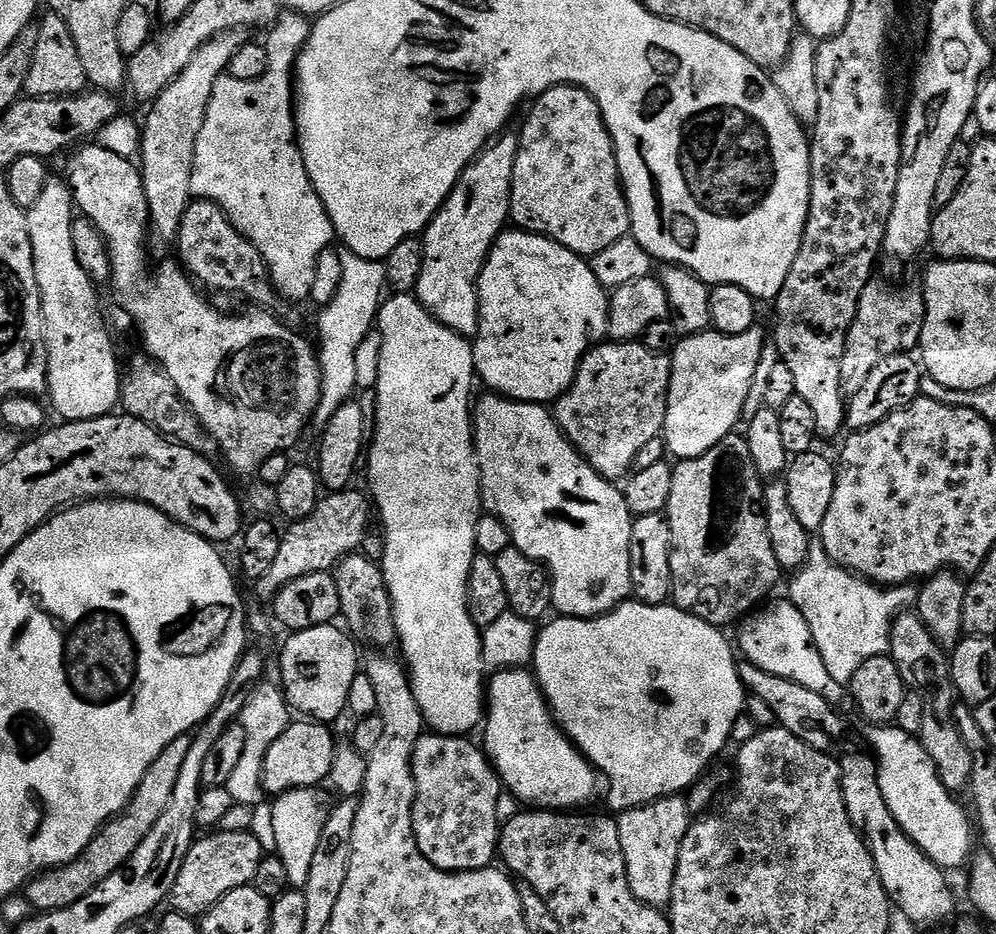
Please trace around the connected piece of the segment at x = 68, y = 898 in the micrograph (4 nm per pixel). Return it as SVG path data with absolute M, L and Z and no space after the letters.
M191 735L179 736L174 738L174 742L170 742L170 746L166 746L166 750L162 750L160 757L142 778L132 801L100 829L100 833L92 839L90 846L86 846L86 850L82 850L78 859L63 864L60 868L41 872L35 880L28 881L26 893L28 892L28 900L36 907L37 913L57 912L74 906L74 902L86 898L86 894L106 882L110 874L121 871L127 865L134 850L138 850L138 846L146 842L146 834L154 830L154 822L158 822L158 818L162 818L162 813L166 811L166 806L170 806L178 774L182 774L182 766L186 763L186 754L190 754L192 741Z

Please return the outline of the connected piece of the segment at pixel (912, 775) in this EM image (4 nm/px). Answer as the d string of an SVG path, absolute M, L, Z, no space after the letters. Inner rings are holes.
M872 726L867 729L868 744L871 755L876 762L878 770L878 786L882 786L882 798L886 798L886 806L890 806L890 814L894 814L894 822L902 826L902 830L925 852L939 868L951 870L951 868L963 869L971 861L974 855L972 849L972 832L974 836L974 820L964 813L964 808L959 804L957 797L949 792L946 786L938 778L938 770L926 754L924 744L919 738L912 736L899 726Z

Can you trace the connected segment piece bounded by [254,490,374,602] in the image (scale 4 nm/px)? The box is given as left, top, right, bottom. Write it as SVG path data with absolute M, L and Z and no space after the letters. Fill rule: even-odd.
M345 490L343 492L328 492L319 502L314 510L314 514L310 514L306 518L297 520L287 525L283 529L280 546L276 561L272 565L272 569L268 573L262 574L262 578L255 581L254 588L262 599L268 602L275 601L284 587L290 582L294 582L298 578L302 578L306 574L314 574L315 572L332 572L341 560L353 554L359 553L364 546L364 539L370 534L368 523L374 520L374 504L367 495L364 496L357 490Z

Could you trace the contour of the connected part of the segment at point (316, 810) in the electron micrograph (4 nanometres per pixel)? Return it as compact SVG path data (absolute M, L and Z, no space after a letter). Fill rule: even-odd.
M319 787L299 788L283 792L272 803L272 840L276 843L275 855L286 866L286 878L293 889L303 890L306 877L310 875L310 865L314 853L318 851L318 838L326 826L330 800L320 793Z

